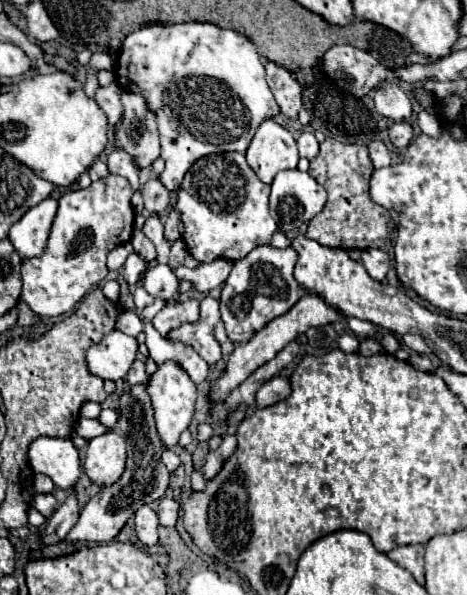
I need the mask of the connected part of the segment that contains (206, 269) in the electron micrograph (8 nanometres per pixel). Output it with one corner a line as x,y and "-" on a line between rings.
216,259
214,263
200,263
194,269
188,269
188,267
180,265
178,269
174,269
174,275
180,281
190,281
196,291
208,293
228,279
230,269
232,269
232,261

